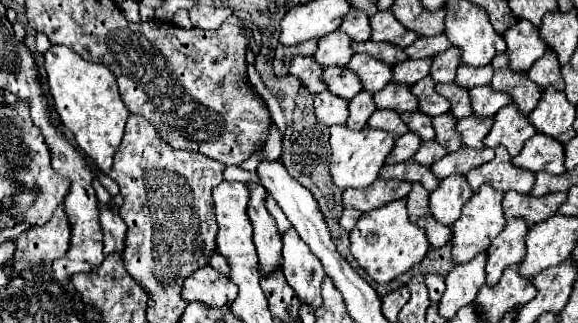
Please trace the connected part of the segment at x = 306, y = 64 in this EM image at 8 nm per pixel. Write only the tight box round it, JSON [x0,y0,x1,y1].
[289,56,327,94]

